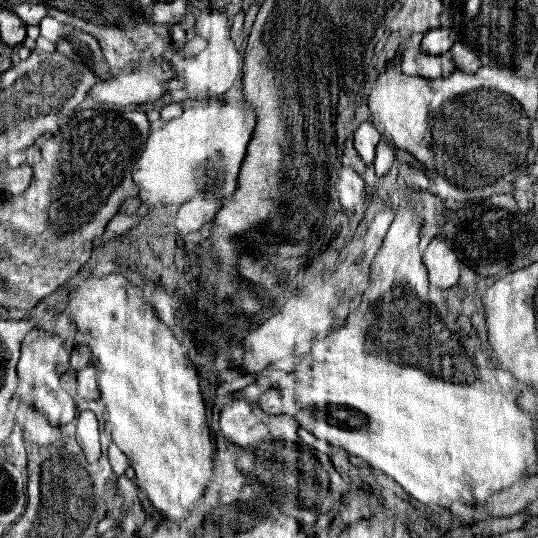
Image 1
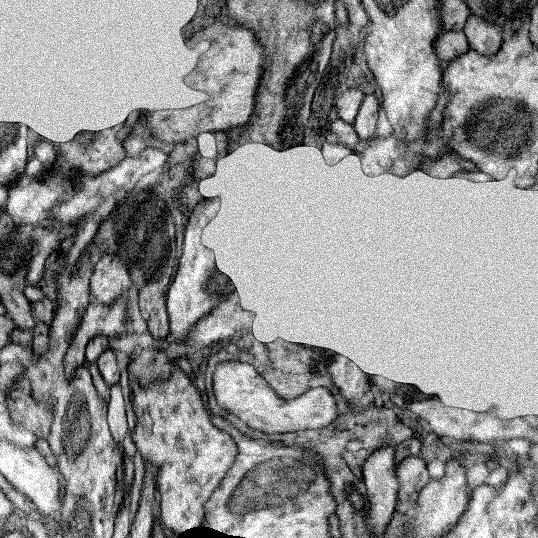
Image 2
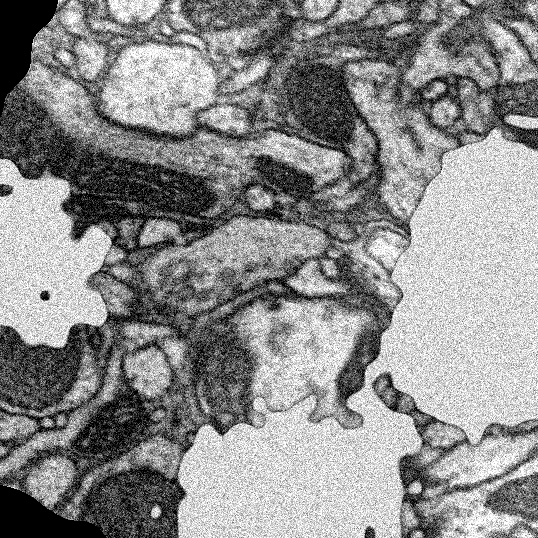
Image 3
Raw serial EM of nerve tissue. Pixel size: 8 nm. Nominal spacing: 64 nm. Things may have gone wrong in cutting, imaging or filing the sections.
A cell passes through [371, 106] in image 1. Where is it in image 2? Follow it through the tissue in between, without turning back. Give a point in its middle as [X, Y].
[503, 103]

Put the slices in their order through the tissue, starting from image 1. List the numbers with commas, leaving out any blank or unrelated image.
1, 3, 2

